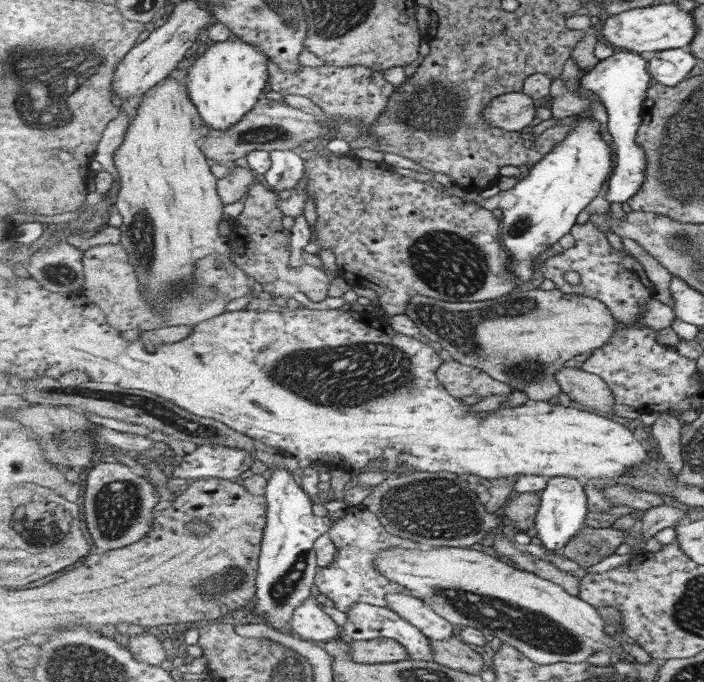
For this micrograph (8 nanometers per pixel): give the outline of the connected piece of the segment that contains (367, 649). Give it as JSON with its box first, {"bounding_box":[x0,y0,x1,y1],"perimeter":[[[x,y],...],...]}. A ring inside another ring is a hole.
{"bounding_box":[349,638,411,664],"perimeter":[[[387,638],[355,642],[349,641],[350,652],[361,664],[379,664],[407,660],[411,654],[398,642]]]}

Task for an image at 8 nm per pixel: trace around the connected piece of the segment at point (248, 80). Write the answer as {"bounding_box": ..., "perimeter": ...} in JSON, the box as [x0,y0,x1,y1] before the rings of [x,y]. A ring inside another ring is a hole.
{"bounding_box":[185,41,269,130],"perimeter":[[[241,41],[217,42],[195,60],[185,78],[192,102],[207,129],[229,130],[257,108],[269,89],[269,56],[255,44]]]}

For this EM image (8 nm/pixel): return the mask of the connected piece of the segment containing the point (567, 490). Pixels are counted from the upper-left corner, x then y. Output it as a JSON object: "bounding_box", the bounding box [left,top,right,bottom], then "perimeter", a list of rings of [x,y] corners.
{"bounding_box":[536,476,589,553],"perimeter":[[[556,476],[549,479],[549,485],[542,490],[542,506],[536,519],[537,537],[541,546],[561,553],[564,547],[581,530],[589,529],[588,496],[584,480],[577,477]]]}

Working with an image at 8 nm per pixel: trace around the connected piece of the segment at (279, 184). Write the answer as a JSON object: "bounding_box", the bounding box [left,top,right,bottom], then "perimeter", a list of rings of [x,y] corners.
{"bounding_box":[262,150,305,192],"perimeter":[[[273,150],[272,168],[262,177],[275,192],[292,191],[305,173],[305,160],[291,150]]]}

